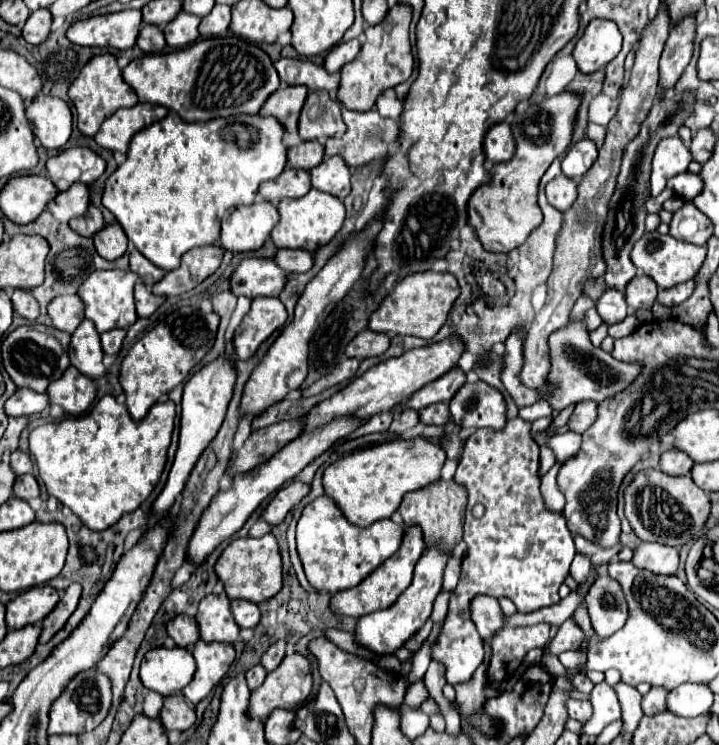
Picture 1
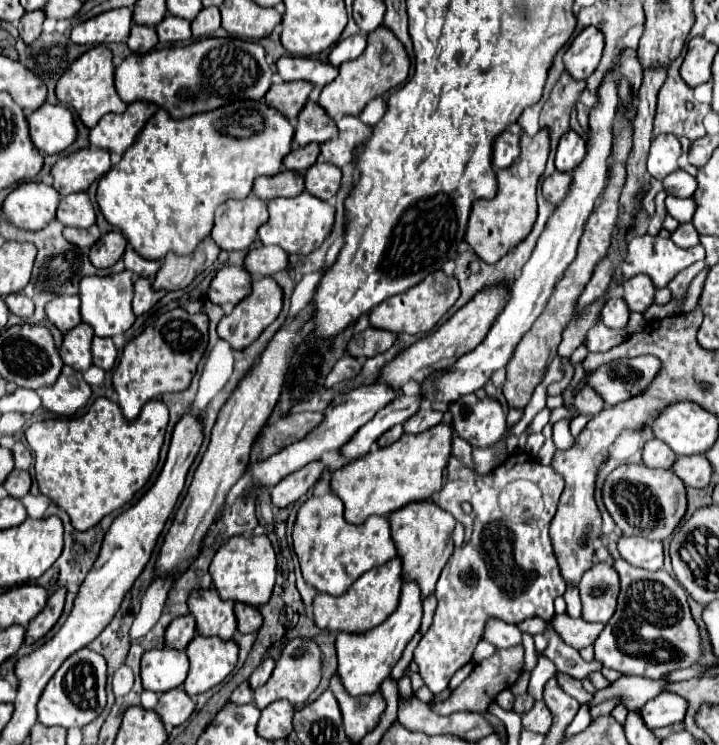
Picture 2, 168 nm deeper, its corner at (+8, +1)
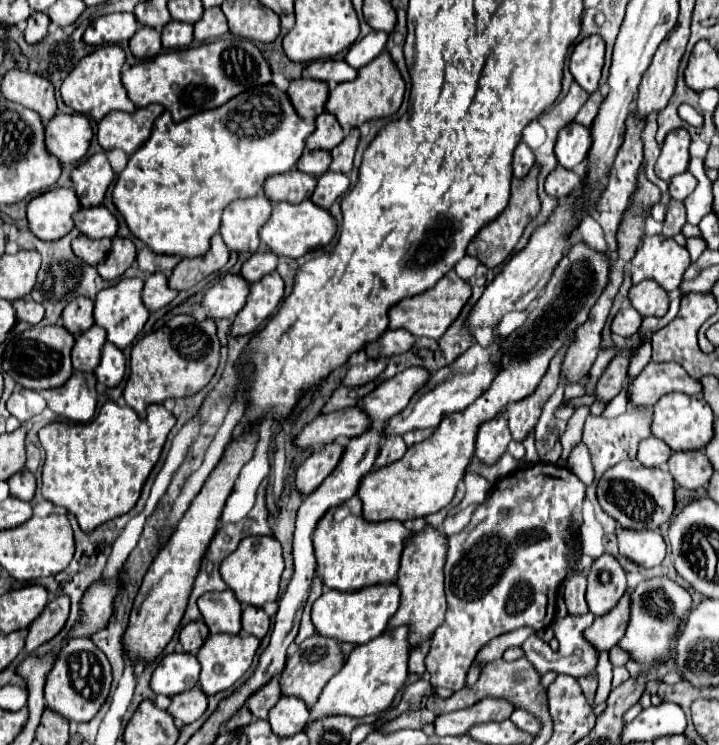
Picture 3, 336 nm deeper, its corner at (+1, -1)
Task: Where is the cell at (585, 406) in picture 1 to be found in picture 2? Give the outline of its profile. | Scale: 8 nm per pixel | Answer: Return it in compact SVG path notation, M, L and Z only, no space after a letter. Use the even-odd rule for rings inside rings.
M582 388L578 394L576 394L576 398L574 398L574 406L576 406L576 410L578 410L578 414L584 414L584 416L594 416L594 414L598 414L602 408L604 408L604 402L602 402L602 398L592 390L592 388Z

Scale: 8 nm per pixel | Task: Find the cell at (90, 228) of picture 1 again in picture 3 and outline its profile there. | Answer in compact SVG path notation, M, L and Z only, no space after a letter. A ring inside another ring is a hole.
M81 234L79 238L73 240L71 246L73 246L75 256L81 258L81 260L85 260L85 264L99 264L107 256L107 252L111 248L111 240L109 238L91 240L91 238L87 238L87 236Z

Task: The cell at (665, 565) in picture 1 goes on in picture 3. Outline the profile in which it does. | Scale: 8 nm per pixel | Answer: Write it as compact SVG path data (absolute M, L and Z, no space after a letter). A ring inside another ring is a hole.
M621 528L617 538L619 554L639 566L653 568L665 558L665 540L659 532L629 532Z

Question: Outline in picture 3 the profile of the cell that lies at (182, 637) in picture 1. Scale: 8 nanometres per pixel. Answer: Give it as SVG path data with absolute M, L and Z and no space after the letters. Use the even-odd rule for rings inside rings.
M195 620L191 624L187 624L181 632L179 632L179 642L183 644L183 650L189 654L197 654L197 650L203 646L203 642L209 636L209 628L205 626L203 620Z

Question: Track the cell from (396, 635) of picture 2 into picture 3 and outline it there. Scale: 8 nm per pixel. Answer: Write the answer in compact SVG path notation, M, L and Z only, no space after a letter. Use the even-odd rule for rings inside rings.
M405 626L395 628L393 632L385 632L375 640L371 640L369 644L355 646L345 666L323 688L317 704L311 708L309 722L321 720L325 716L361 718L387 710L407 678L407 658L409 658L409 644Z

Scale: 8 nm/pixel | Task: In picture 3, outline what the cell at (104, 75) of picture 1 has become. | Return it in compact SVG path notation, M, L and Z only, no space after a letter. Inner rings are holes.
M101 46L93 54L85 56L73 72L61 84L63 102L79 114L85 114L99 122L111 110L135 112L135 104L129 100L123 84L121 84L121 66L125 64L125 52L119 46Z

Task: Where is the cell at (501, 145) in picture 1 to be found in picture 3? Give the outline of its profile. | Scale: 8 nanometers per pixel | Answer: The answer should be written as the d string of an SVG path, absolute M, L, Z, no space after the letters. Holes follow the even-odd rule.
M519 142L519 146L515 148L515 154L513 154L513 174L517 178L523 178L531 170L533 164L535 164L533 152L529 150L529 146L525 142Z

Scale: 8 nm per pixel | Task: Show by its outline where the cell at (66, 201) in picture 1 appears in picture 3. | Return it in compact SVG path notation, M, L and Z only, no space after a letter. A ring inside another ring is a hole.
M95 206L95 208L81 208L75 214L75 226L93 240L101 238L115 238L117 234L117 218L105 208L105 206Z

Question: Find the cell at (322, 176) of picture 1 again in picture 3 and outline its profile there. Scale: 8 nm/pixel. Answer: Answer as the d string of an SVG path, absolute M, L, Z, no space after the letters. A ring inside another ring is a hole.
M325 172L321 178L317 178L317 188L311 196L311 202L329 210L335 198L343 196L349 188L349 178L341 172Z

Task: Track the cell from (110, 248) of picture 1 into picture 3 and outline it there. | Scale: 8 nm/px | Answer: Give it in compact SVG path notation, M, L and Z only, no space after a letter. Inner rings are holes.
M113 238L113 246L109 256L101 264L97 264L97 272L103 280L115 280L123 276L123 272L135 262L135 244L127 238Z

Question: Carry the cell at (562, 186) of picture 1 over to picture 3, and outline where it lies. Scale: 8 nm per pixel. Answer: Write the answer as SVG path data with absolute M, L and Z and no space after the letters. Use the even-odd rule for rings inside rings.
M557 166L545 180L545 192L557 200L565 198L577 184L581 182L581 178L573 172L573 170L567 170L563 166Z

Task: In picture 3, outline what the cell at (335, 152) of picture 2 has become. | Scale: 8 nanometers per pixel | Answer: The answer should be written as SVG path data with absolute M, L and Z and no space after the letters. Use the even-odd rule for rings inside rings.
M351 128L349 134L345 136L345 140L343 140L339 146L335 146L335 148L331 150L333 162L331 162L329 170L349 174L351 168L353 168L353 156L355 156L357 142L359 142L359 130L357 130L357 128Z

